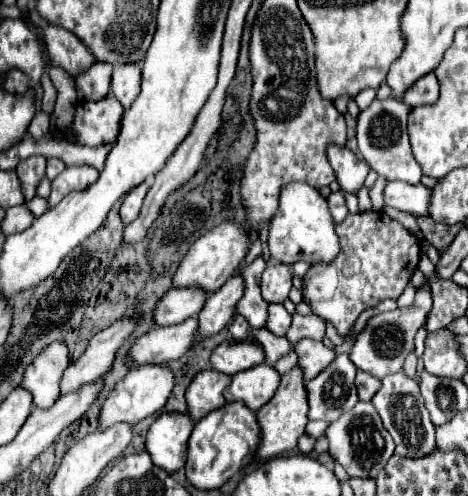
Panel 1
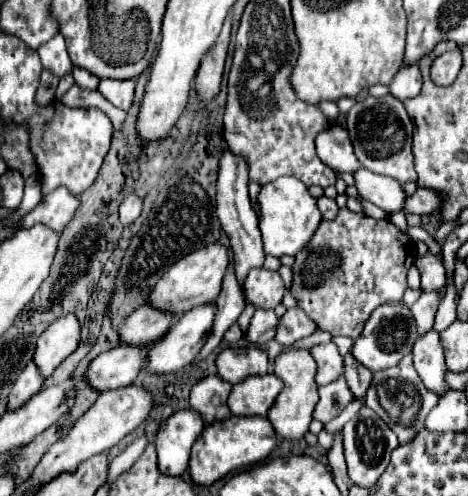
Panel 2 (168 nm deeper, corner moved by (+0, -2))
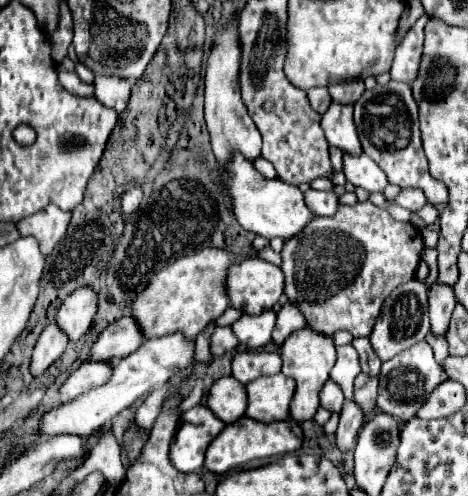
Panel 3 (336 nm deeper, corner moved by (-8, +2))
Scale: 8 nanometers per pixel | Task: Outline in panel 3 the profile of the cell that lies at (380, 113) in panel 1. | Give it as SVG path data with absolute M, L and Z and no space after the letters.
M390 80L390 84L386 86L366 90L354 104L354 124L358 128L362 150L386 172L390 184L398 184L400 188L420 188L424 190L428 202L434 206L448 202L446 186L434 180L428 172L428 158L424 156L424 148L420 142L418 106L408 84Z

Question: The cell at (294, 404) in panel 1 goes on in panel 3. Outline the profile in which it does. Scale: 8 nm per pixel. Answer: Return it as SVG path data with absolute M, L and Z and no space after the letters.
M302 328L288 336L282 344L282 374L290 376L296 380L296 396L292 398L292 408L290 408L290 418L296 422L306 422L312 420L316 410L318 410L318 394L324 386L324 382L330 376L330 370L336 362L336 350L332 336L324 336L314 332L312 328Z

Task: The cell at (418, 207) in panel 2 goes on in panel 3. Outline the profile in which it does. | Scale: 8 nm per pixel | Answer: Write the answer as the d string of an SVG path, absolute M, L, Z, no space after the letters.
M402 188L402 192L396 196L396 204L410 212L418 212L426 204L426 198L420 188Z

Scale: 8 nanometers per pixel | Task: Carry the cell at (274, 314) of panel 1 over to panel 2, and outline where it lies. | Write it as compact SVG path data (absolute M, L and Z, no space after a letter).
M254 312L248 330L244 332L244 338L252 344L266 344L274 338L278 318L274 312Z

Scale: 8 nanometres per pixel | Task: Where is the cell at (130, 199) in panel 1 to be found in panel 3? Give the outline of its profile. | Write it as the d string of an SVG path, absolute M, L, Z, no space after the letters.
M132 188L132 190L128 190L126 194L124 194L124 198L122 198L122 212L128 216L128 214L132 214L132 212L136 212L136 208L140 206L140 202L142 202L142 198L144 198L144 192L142 192L142 188Z

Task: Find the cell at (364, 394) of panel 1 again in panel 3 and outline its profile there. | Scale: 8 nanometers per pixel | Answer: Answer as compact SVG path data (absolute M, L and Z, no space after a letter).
M354 338L352 346L356 348L356 352L358 352L358 356L360 356L362 372L368 374L368 376L372 376L372 378L376 378L378 372L380 372L380 364L382 364L382 362L380 362L380 358L374 354L368 338Z

